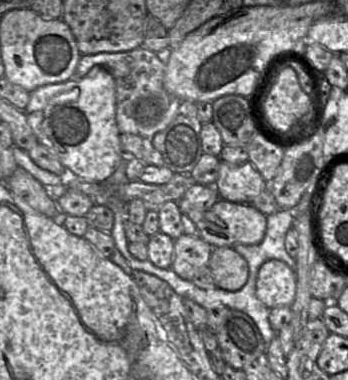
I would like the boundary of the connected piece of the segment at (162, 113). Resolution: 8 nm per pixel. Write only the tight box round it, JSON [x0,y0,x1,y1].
[72,46,181,166]

